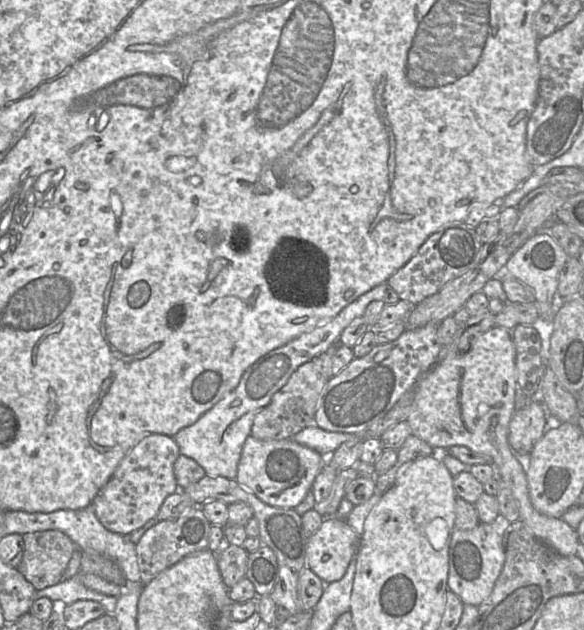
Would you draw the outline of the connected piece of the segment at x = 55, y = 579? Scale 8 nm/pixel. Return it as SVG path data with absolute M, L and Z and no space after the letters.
M51 529L22 535L24 553L17 569L40 590L59 583L77 545L65 533Z

